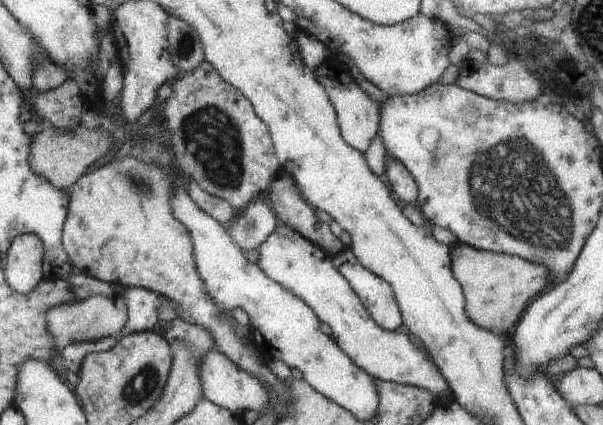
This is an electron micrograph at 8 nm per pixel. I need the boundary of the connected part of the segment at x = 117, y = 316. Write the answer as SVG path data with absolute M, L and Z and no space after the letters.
M118 294L112 298L103 296L91 296L85 301L63 304L50 310L45 314L47 331L54 337L66 338L72 343L97 342L102 338L119 336L124 330L128 320L127 306L125 300Z

